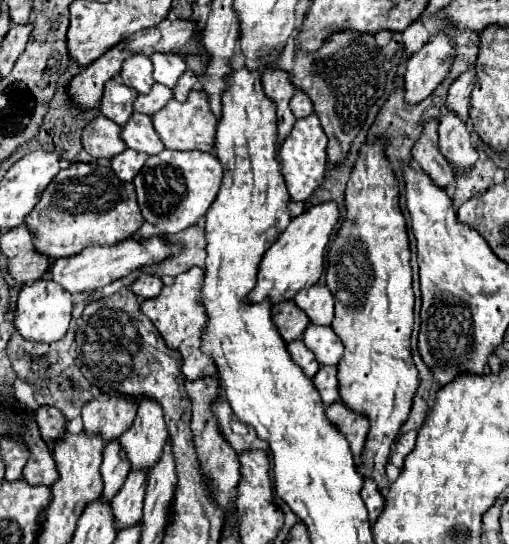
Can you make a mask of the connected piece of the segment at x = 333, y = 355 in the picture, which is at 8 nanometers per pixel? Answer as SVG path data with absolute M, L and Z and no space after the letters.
M310 324L304 330L302 340L304 340L304 346L314 354L320 366L336 366L344 354L344 346L340 344L340 340L336 338L330 326L316 328L314 324Z

